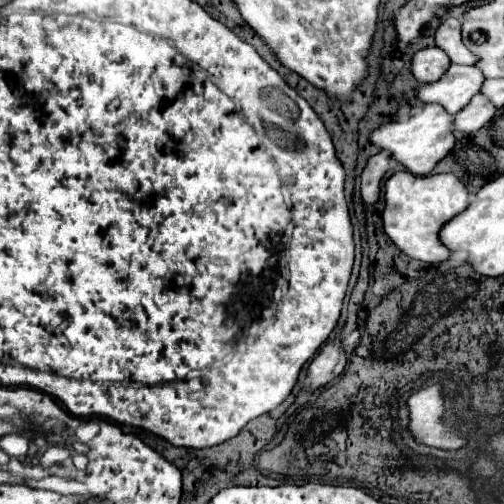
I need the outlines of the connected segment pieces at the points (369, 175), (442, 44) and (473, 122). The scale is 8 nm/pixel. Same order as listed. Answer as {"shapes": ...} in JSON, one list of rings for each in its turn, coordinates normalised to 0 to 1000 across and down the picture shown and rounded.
{"shapes":[[[[754,300],[750,308],[738,308],[722,331],[718,343],[718,395],[730,407],[742,407],[754,395],[754,367],[758,355],[766,347],[766,339],[774,335],[774,300]]],[[[885,38],[869,54],[865,89],[893,113],[897,125],[909,125],[909,129],[925,129],[925,125],[944,129],[948,125],[948,113],[937,109],[925,97],[925,89],[917,85],[917,54],[913,54],[909,38]]],[[[944,188],[937,204],[921,212],[921,220],[901,228],[901,252],[909,260],[937,264],[964,252],[984,232],[984,224],[988,224],[984,208],[976,208],[964,188]]]]}

